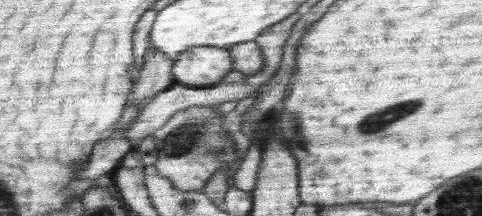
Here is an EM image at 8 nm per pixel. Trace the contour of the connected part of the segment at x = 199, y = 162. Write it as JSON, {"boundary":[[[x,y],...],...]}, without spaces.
{"boundary":[[[192,106],[176,112],[162,128],[153,132],[157,158],[154,170],[158,175],[170,179],[178,190],[198,190],[208,184],[208,180],[224,166],[238,162],[234,140],[224,131],[226,115],[217,112],[219,106]]]}

